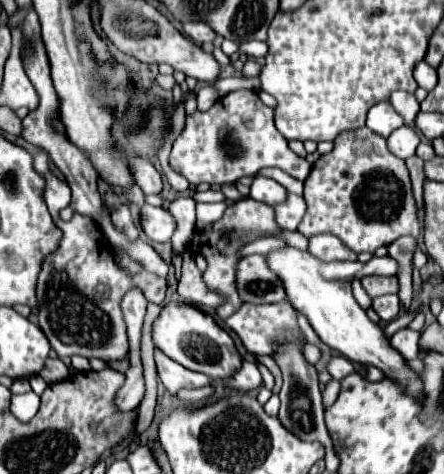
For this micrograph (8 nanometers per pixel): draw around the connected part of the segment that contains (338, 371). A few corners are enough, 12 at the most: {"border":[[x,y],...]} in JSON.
{"border":[[333,355],[327,371],[333,379],[345,379],[355,373],[349,359]]}

